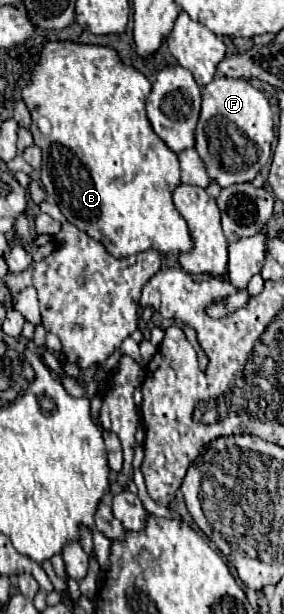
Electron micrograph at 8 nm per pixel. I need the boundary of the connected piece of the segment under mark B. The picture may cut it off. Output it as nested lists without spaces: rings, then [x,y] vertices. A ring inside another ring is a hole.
[[[49,42],[41,50],[31,76],[21,80],[21,92],[33,118],[31,134],[35,144],[43,150],[41,184],[73,226],[101,244],[103,238],[109,240],[111,244],[103,246],[115,258],[127,258],[147,250],[155,250],[163,258],[177,258],[193,248],[191,230],[173,204],[173,192],[179,186],[179,160],[149,126],[145,100],[151,92],[151,84],[141,72],[123,66],[117,52],[105,46]],[[41,116],[53,126],[49,136],[37,130]]]

